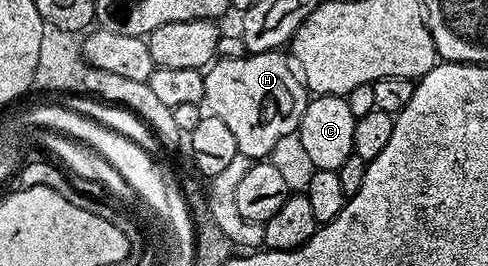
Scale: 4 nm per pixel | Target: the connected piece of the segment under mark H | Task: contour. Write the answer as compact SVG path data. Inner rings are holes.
M277 50L220 58L204 72L207 111L226 122L234 134L234 142L238 142L239 155L249 156L254 162L271 157L268 155L275 150L276 143L299 129L310 99L305 81L284 54Z

